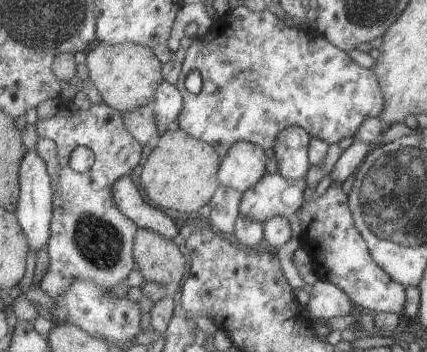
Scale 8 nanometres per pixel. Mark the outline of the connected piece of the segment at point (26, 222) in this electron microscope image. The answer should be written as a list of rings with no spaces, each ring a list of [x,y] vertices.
[[[28,151],[21,167],[21,195],[20,205],[17,209],[20,225],[28,238],[30,249],[37,252],[44,245],[49,246],[52,240],[52,221],[54,219],[54,196],[53,179],[49,174],[48,163],[35,151]]]

